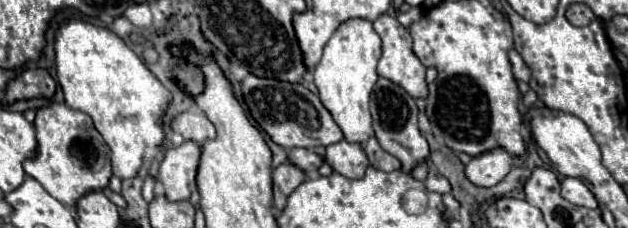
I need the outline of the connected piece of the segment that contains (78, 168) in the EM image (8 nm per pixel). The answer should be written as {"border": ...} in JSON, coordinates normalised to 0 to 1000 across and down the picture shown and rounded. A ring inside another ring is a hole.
{"border":[[[81,452],[65,469],[56,513],[59,575],[59,680],[37,715],[40,759],[62,794],[68,829],[97,882],[107,908],[119,908],[119,890],[145,846],[164,838],[177,785],[177,706],[167,645],[164,601],[151,566],[142,504],[107,469],[104,452]]]}

